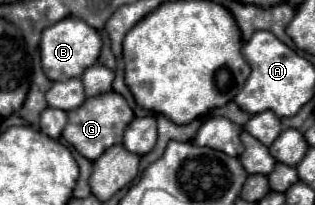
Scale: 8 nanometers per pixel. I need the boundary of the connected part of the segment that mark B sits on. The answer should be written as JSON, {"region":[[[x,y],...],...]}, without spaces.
{"region":[[[74,16],[64,18],[42,30],[42,40],[40,40],[42,70],[52,82],[66,82],[68,78],[78,78],[88,66],[92,66],[98,60],[100,48],[102,48],[102,38],[94,28],[90,28],[80,18]]]}

